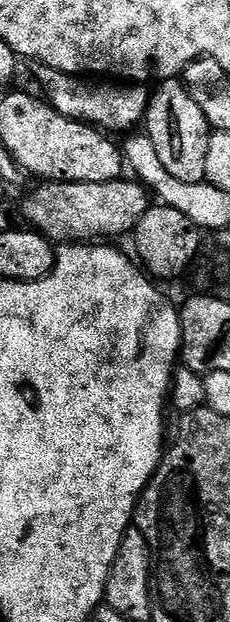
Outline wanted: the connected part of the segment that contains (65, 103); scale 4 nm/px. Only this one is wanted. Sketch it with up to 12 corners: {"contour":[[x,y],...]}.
{"contour":[[39,60],[22,67],[58,114],[108,133],[141,124],[143,84],[94,83]]}

